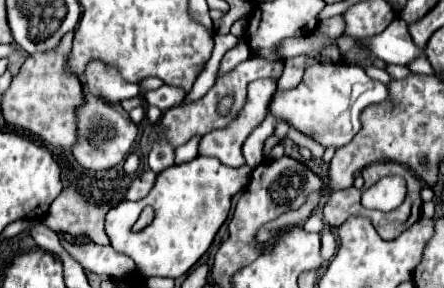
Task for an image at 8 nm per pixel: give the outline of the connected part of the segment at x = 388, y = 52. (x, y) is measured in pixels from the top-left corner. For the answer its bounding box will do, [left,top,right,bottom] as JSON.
[361,19,425,65]

